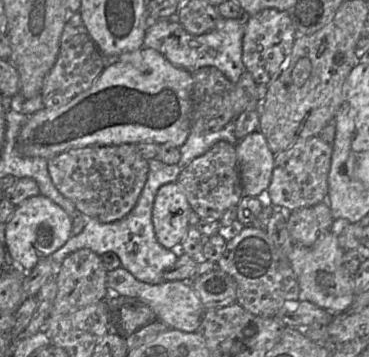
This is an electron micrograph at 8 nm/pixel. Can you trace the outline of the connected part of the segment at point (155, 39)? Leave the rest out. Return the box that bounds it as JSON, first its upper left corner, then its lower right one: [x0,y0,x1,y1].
[143,18,245,83]

